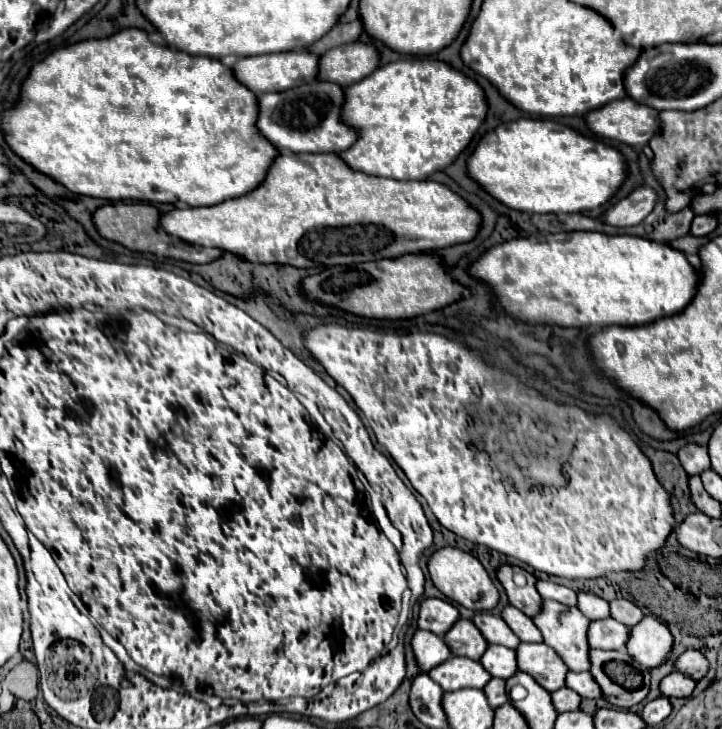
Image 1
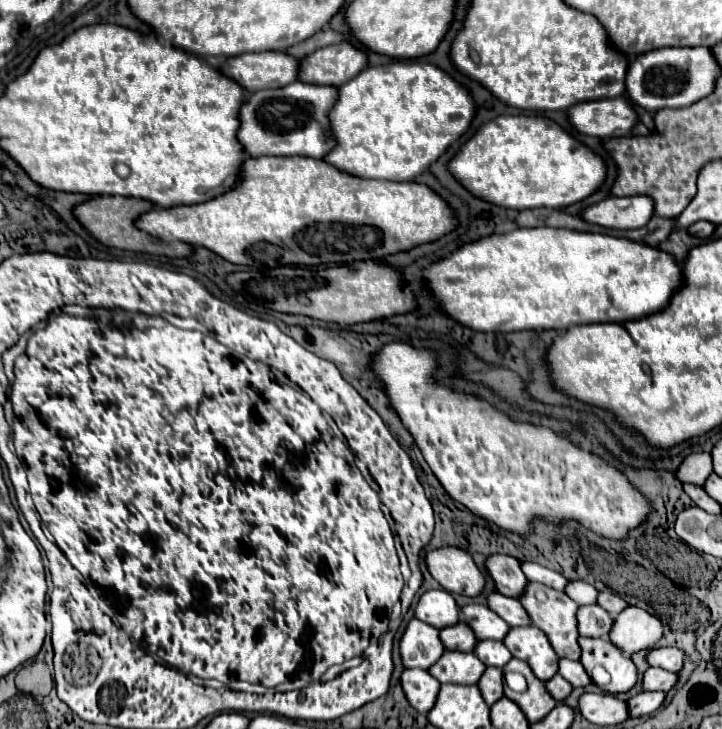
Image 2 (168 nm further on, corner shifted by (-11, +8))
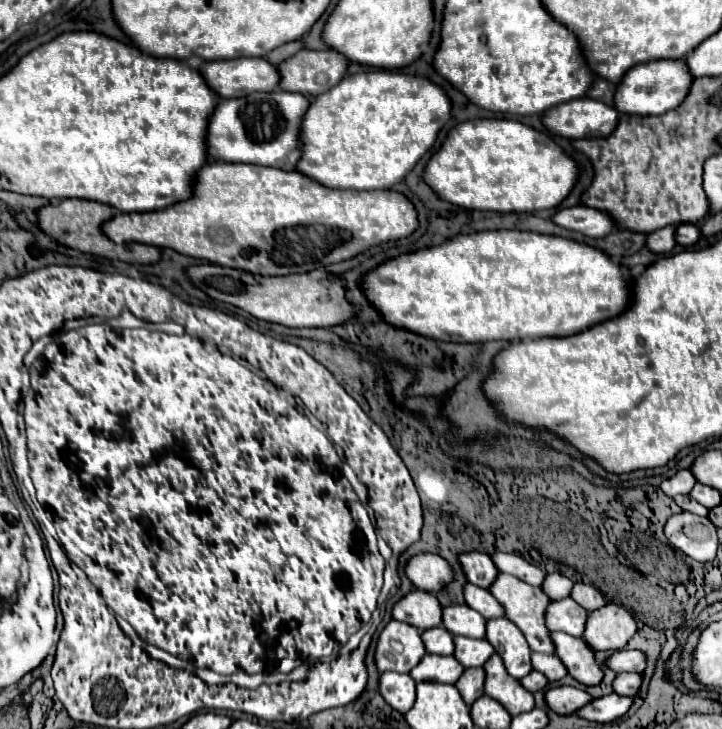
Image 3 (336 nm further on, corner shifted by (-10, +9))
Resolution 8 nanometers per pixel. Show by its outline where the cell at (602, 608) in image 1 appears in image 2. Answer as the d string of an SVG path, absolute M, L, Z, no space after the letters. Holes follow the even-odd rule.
M569 581L565 585L565 593L577 603L577 605L593 605L597 589L585 581Z

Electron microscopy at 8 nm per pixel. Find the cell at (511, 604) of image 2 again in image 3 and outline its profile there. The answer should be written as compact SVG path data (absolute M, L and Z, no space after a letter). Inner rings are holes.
M474 584L464 586L464 598L466 598L466 604L470 608L478 610L488 620L504 618L504 614L506 614L506 612L502 612L502 604L488 590L482 590Z

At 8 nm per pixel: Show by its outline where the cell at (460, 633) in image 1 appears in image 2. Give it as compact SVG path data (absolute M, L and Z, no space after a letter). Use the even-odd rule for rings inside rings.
M459 621L453 627L441 629L439 639L447 651L451 651L451 649L453 651L473 651L473 647L477 643L475 635L471 635L471 629L463 621Z

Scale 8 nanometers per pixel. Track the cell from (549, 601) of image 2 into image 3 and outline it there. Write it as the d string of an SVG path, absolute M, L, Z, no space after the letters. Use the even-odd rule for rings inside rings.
M498 574L496 582L490 586L490 592L496 596L496 600L504 606L506 618L512 620L526 636L530 648L534 652L544 652L544 654L554 654L554 642L550 638L550 630L546 630L546 606L550 606L550 598L538 588L522 582L520 578L514 578L510 574Z

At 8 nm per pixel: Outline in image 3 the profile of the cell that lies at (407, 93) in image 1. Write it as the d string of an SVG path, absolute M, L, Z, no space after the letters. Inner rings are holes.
M368 70L346 76L338 86L316 96L302 120L302 160L298 170L324 186L348 190L380 190L402 182L416 162L434 146L438 132L452 120L446 90L426 76L394 70Z

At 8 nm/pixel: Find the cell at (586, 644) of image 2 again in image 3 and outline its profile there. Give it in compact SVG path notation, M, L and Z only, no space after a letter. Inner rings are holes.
M552 632L552 640L556 644L556 656L564 662L570 676L574 676L584 686L598 686L604 680L604 668L596 660L596 652L590 650L582 638Z

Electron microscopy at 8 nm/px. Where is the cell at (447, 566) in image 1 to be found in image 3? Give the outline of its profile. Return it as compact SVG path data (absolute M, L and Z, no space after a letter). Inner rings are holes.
M416 554L406 564L406 576L414 582L416 588L438 592L454 580L454 570L438 554Z

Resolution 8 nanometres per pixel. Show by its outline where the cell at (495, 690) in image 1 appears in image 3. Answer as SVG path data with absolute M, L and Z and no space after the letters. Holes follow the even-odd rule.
M466 668L460 680L456 682L456 688L460 690L462 698L468 704L474 704L474 700L484 696L484 682L486 682L486 670L482 668Z

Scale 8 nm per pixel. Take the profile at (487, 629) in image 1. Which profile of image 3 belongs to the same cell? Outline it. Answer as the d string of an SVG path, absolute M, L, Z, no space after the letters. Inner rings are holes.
M446 606L442 612L442 622L448 632L454 636L466 636L466 638L484 638L486 636L486 618L478 614L476 610L470 610L470 606Z

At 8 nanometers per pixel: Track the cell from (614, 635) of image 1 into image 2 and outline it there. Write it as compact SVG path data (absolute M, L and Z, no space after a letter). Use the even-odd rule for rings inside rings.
M583 605L577 611L577 631L581 637L603 637L607 639L607 627L611 627L611 615L595 605Z

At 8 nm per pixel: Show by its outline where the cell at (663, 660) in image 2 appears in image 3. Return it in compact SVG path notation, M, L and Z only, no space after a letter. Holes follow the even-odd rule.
M620 650L608 658L608 668L614 672L644 672L646 654L640 650Z

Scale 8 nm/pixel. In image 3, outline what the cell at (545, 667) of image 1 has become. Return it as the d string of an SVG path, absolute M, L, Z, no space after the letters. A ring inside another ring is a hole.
M508 618L488 620L486 624L486 640L498 650L504 658L506 670L514 678L524 678L530 674L530 646L526 646L526 638L522 638L522 630L518 630Z

